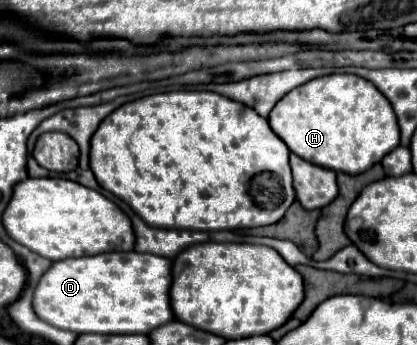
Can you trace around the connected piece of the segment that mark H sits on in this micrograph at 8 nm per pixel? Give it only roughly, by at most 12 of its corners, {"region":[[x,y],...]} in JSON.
{"region":[[354,74],[288,92],[268,122],[290,152],[346,174],[400,142],[390,102]]}

